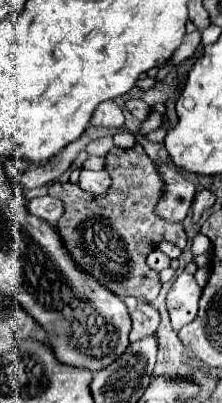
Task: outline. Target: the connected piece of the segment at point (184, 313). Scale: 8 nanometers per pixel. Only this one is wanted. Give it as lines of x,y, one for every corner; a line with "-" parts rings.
181,273
169,293
167,293
167,309
173,331
179,331
183,325
191,323
197,317
197,303
201,297
201,287
195,277
189,273

